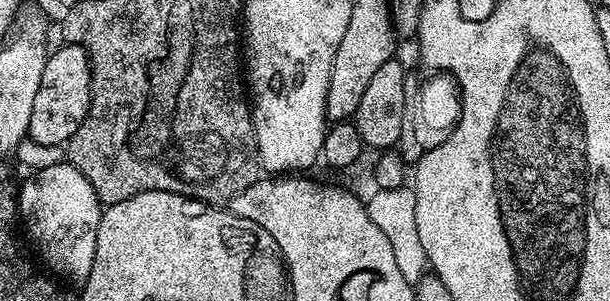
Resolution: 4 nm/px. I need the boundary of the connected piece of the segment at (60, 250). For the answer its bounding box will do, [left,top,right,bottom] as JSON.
[17,161,103,285]

